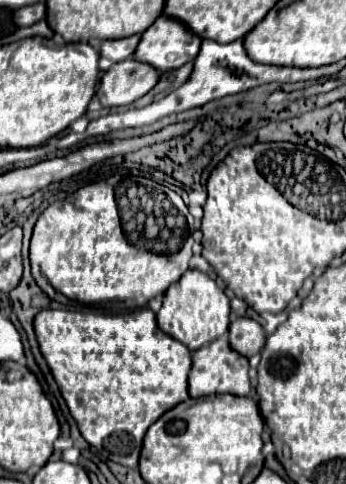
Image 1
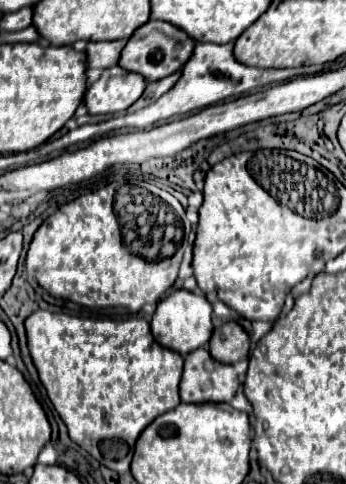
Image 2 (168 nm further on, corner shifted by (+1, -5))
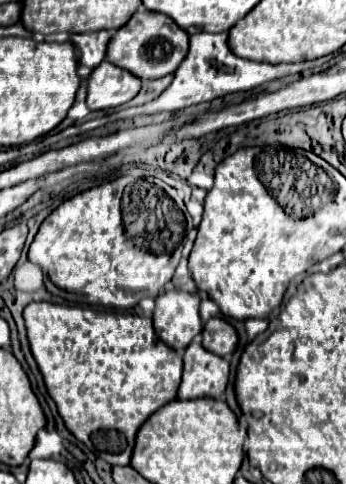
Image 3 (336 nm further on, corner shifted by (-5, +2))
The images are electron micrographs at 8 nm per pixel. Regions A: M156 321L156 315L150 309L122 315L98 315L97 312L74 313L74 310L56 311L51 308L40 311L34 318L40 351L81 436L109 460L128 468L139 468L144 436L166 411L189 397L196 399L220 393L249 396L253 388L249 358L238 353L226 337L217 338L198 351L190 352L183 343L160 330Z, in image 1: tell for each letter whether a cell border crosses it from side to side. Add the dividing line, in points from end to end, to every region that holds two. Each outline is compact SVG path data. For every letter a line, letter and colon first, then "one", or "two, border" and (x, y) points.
A: two, border (193, 352), (191, 354), (191, 367), (187, 377), (189, 396)

